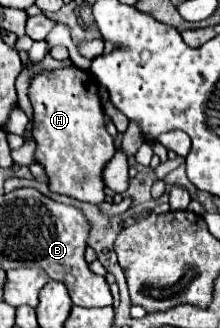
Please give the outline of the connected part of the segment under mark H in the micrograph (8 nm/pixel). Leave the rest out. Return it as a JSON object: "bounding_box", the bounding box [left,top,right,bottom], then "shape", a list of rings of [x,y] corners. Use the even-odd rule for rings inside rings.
{"bounding_box":[29,67,115,205],"shape":[[[63,67],[57,71],[41,73],[33,79],[29,87],[29,101],[33,105],[33,139],[37,143],[35,161],[43,165],[45,175],[49,177],[49,189],[59,195],[73,197],[77,201],[101,205],[105,201],[105,183],[103,183],[103,165],[115,155],[115,145],[107,131],[107,117],[99,101],[99,83],[93,83],[89,71],[77,67]]]}

